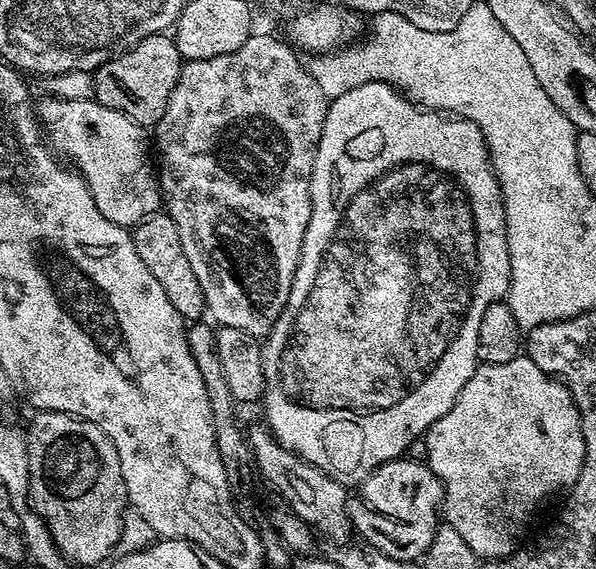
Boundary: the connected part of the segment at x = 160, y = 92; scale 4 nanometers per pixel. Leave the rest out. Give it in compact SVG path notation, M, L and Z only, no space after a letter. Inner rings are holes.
M172 35L148 36L132 48L110 55L104 64L97 67L97 71L91 76L92 95L103 106L123 114L141 129L156 129L159 118L163 118L163 110L167 110L167 102L179 82L182 63L177 41Z

